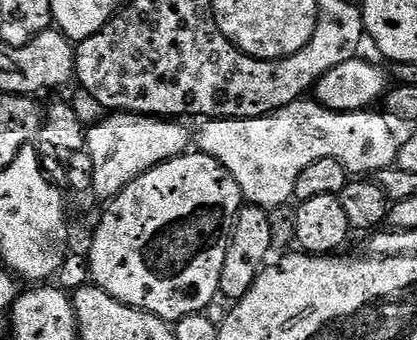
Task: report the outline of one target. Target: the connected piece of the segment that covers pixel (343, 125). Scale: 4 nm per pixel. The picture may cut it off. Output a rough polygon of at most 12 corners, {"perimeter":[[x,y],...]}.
{"perimeter":[[303,98],[260,118],[207,119],[196,148],[247,205],[294,200],[336,158],[358,178],[395,167],[378,110]]}

